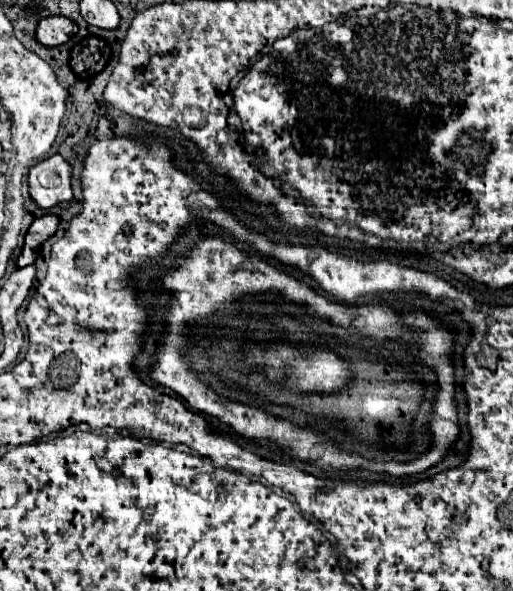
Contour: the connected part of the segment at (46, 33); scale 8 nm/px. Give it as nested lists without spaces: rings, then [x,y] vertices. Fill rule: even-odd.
[[[50,16],[50,18],[40,20],[38,30],[36,30],[36,38],[44,46],[58,46],[58,44],[68,42],[76,32],[78,32],[78,26],[70,18]]]

